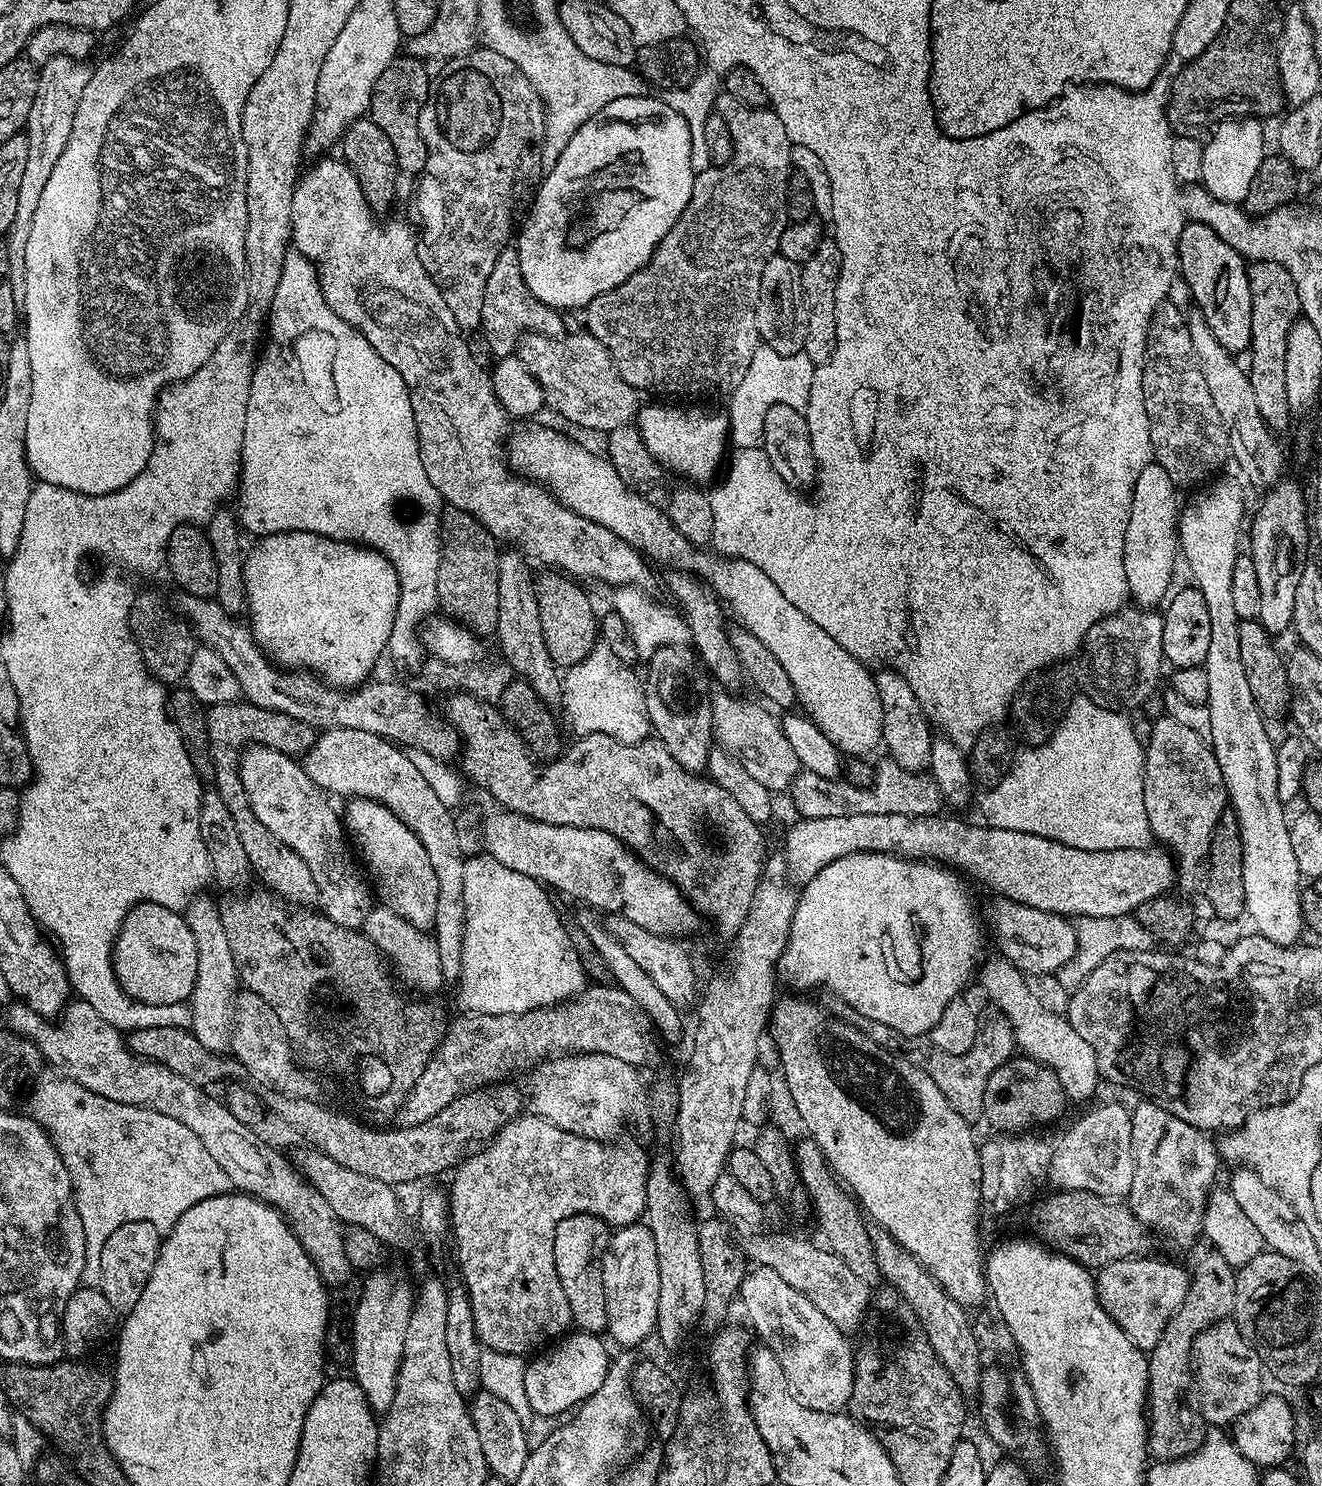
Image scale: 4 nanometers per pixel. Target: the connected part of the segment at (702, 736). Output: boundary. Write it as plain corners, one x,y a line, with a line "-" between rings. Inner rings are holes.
659,648
646,661
648,673
643,673
642,683
646,698
646,714
652,723
655,739
670,750
670,758
682,766
682,770
703,773
707,758
713,750
712,714
714,700
708,697
709,677
695,651
686,648

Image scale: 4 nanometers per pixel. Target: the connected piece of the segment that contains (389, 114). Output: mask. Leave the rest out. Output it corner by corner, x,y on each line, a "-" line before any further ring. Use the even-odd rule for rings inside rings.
407,54
397,55
386,70
382,70
382,78
372,91
372,107
370,119
378,126
382,126
382,134
390,138
390,146
394,146
394,158
401,173
413,172
419,174
426,166
426,142
418,130
418,118
422,106
428,97
430,72
426,69
425,61
418,60

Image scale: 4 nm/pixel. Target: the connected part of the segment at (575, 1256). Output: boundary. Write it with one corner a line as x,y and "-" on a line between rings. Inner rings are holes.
578,1214
558,1222
554,1234
554,1270
558,1270
558,1282
562,1282
562,1290
566,1294
566,1302
570,1302
572,1328
578,1332
594,1332
604,1334
608,1331
606,1318
606,1296
602,1286
602,1262
604,1251
608,1245
610,1225
605,1220
590,1214

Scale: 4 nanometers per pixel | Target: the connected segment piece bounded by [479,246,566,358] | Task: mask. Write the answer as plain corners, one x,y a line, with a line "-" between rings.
509,246
502,254
498,254
498,262
494,262
494,270
490,270
490,278
486,278
486,290
482,298
482,322
479,331
484,332
484,340
493,352
493,357
503,358
513,355
516,345
520,343
525,332
540,332
544,336
563,336
564,320
559,311
534,298
522,278
522,266
518,266
518,254
515,247

